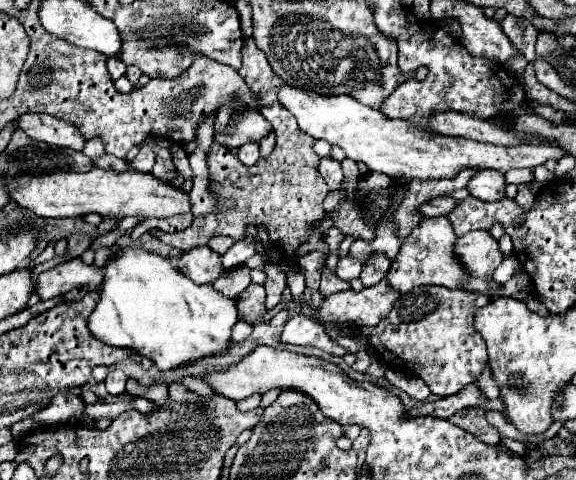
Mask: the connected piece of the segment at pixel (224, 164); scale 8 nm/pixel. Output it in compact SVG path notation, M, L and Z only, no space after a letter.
M252 38L244 40L240 74L244 74L244 78L248 78L248 86L252 86L252 90L260 94L262 116L276 130L274 150L266 158L260 158L254 166L244 166L234 154L230 154L228 148L220 144L212 144L208 152L208 170L210 170L212 190L224 202L222 210L206 218L194 218L192 226L186 228L184 232L166 234L162 230L154 230L154 234L162 238L168 246L188 252L196 246L206 246L212 236L224 234L240 240L246 236L244 232L246 224L264 224L268 228L270 240L274 242L274 246L282 250L282 258L286 260L298 260L302 254L312 250L320 250L328 254L328 244L322 240L322 234L314 234L306 228L308 224L324 218L326 212L322 208L322 202L328 192L326 182L318 174L320 158L312 150L314 138L304 134L298 128L296 118L288 110L284 110L284 106L278 102L278 92L282 82L280 78L276 78L276 74L272 74L266 56L256 48Z

